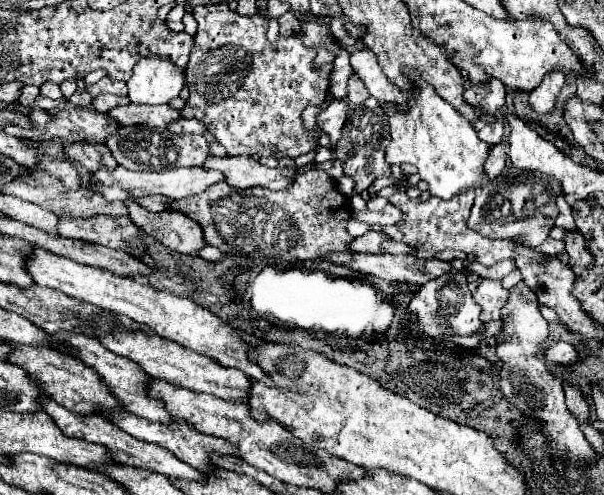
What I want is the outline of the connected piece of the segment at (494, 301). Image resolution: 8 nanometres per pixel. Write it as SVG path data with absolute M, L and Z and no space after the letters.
M492 279L480 281L474 295L474 301L482 307L480 321L488 323L488 321L500 319L502 317L500 309L502 305L506 305L506 297L508 297L508 291L502 287L500 281L492 281Z

